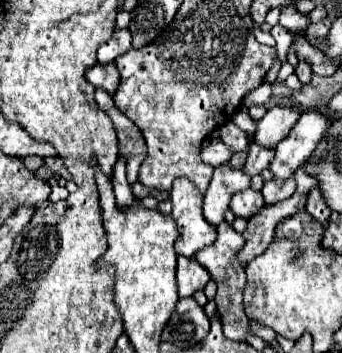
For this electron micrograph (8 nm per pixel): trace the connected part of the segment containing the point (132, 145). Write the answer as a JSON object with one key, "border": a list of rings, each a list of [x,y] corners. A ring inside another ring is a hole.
{"border":[[[97,89],[95,101],[101,107],[101,111],[105,111],[111,117],[111,121],[115,125],[117,139],[119,139],[119,151],[127,157],[127,179],[129,179],[129,185],[133,185],[133,183],[137,183],[139,167],[141,167],[141,163],[145,161],[145,155],[147,155],[145,139],[143,139],[139,127],[115,107],[111,95]]]}

